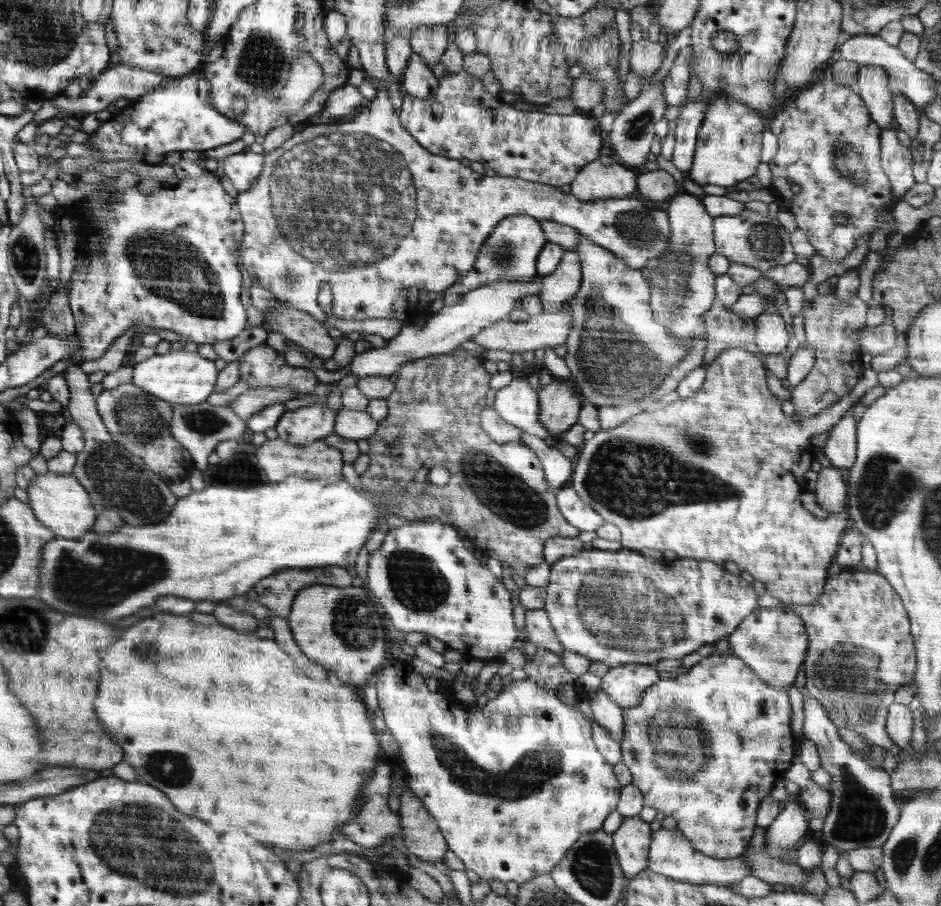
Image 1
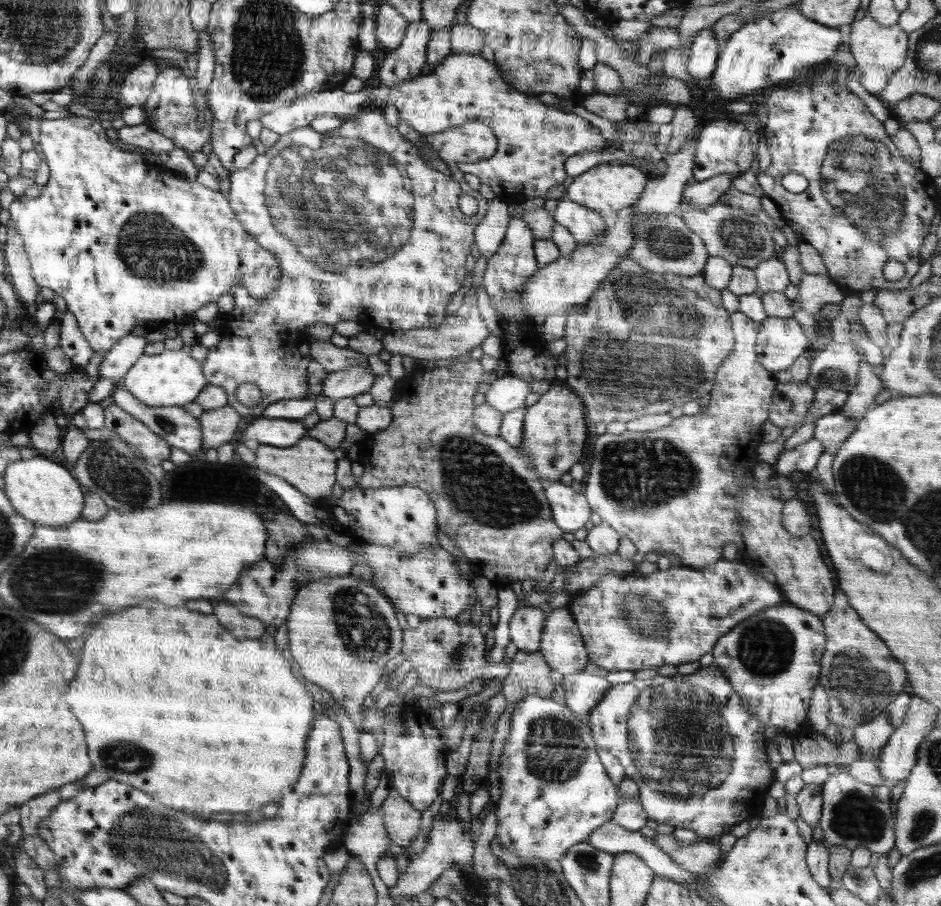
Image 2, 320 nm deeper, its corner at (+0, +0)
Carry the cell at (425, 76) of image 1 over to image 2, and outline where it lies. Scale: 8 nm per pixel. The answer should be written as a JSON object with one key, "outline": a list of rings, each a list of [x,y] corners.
{"outline":[[[424,21],[409,23],[400,46],[387,51],[385,61],[377,72],[382,85],[391,87],[422,75],[430,30],[431,27]]]}

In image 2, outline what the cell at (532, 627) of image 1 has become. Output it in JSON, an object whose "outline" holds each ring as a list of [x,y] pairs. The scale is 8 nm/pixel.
{"outline":[[[522,606],[515,610],[509,623],[512,642],[520,651],[532,653],[540,650],[548,610],[536,606]]]}

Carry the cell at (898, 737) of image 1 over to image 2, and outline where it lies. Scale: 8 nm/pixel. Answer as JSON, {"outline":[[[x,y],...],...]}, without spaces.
{"outline":[[[883,712],[871,722],[856,727],[852,741],[860,747],[863,758],[871,758],[876,750],[884,749],[894,730],[890,725],[890,717]]]}

